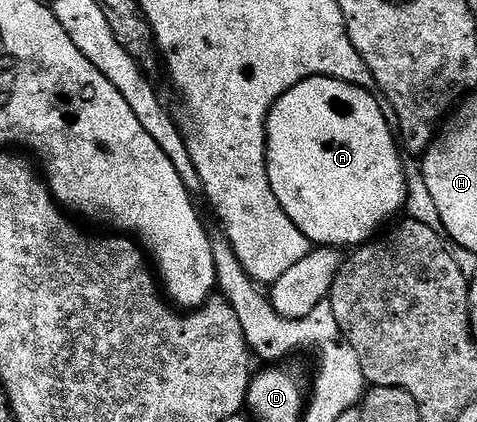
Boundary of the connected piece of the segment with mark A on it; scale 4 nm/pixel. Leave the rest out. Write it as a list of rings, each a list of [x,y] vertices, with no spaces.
[[[315,76],[286,90],[268,115],[270,186],[290,222],[294,222],[294,226],[306,234],[309,245],[337,250],[355,249],[369,243],[381,231],[379,228],[391,216],[399,217],[405,207],[408,178],[406,167],[400,161],[402,152],[381,101],[368,91],[367,87],[359,88],[344,80]]]

